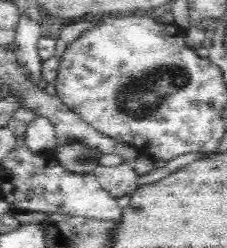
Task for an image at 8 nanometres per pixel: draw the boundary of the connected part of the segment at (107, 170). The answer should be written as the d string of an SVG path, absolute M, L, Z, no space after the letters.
M121 163L117 166L104 167L97 165L92 173L101 184L116 199L125 194L133 193L137 186L138 174L133 163Z

